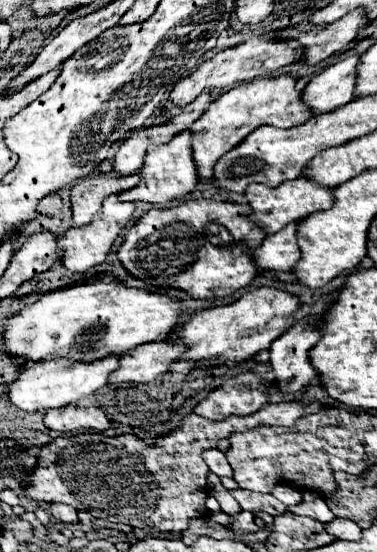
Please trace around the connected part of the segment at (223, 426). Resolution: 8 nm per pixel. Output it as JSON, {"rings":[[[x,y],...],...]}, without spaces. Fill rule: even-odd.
{"rings":[[[277,402],[277,404],[265,404],[249,416],[227,416],[221,422],[215,422],[197,414],[189,414],[183,418],[181,428],[177,428],[175,432],[167,436],[157,438],[155,444],[147,444],[133,434],[121,434],[115,438],[109,438],[97,432],[87,432],[77,436],[59,436],[49,446],[39,450],[37,466],[33,474],[25,480],[23,494],[37,502],[69,504],[75,510],[85,510],[101,520],[121,522],[133,528],[145,528],[145,530],[149,528],[159,532],[181,534],[183,530],[187,530],[191,518],[205,518],[209,514],[205,506],[209,468],[201,456],[205,450],[215,448],[217,440],[229,438],[235,432],[245,432],[257,426],[293,426],[297,418],[305,414],[315,414],[317,410],[321,410],[319,402],[311,402],[309,406],[301,402]]]}

